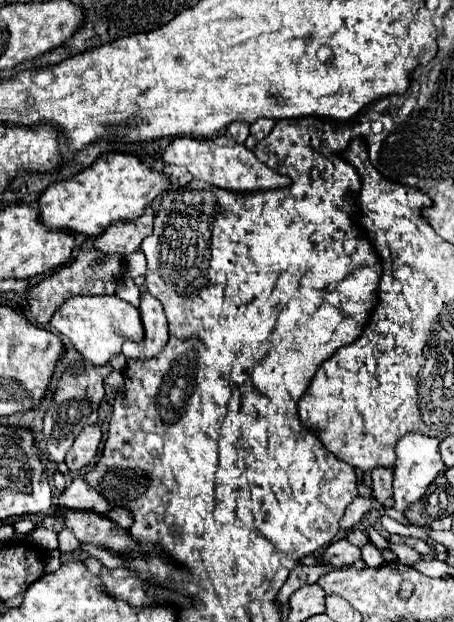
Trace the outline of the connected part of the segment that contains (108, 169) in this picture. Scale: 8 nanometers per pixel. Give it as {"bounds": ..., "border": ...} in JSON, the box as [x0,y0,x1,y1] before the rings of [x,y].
{"bounds":[39,152,169,236],"border":[[[105,152],[83,172],[71,176],[69,180],[53,182],[39,196],[39,214],[41,222],[49,228],[101,236],[111,224],[139,218],[145,208],[169,188],[169,176],[149,170],[137,156],[127,152]]]}

